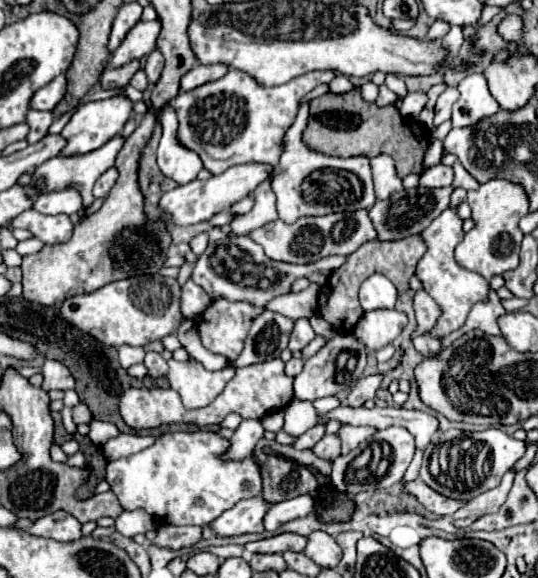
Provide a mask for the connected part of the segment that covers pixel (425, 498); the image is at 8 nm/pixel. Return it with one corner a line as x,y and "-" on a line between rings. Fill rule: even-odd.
418,477
412,483
404,483
404,493
414,495
428,511
444,517
444,515
452,515
454,511
458,511
458,507
462,507
464,501
456,501
456,499
446,499
442,495
438,495
434,489
426,487
426,483
422,483
422,479

